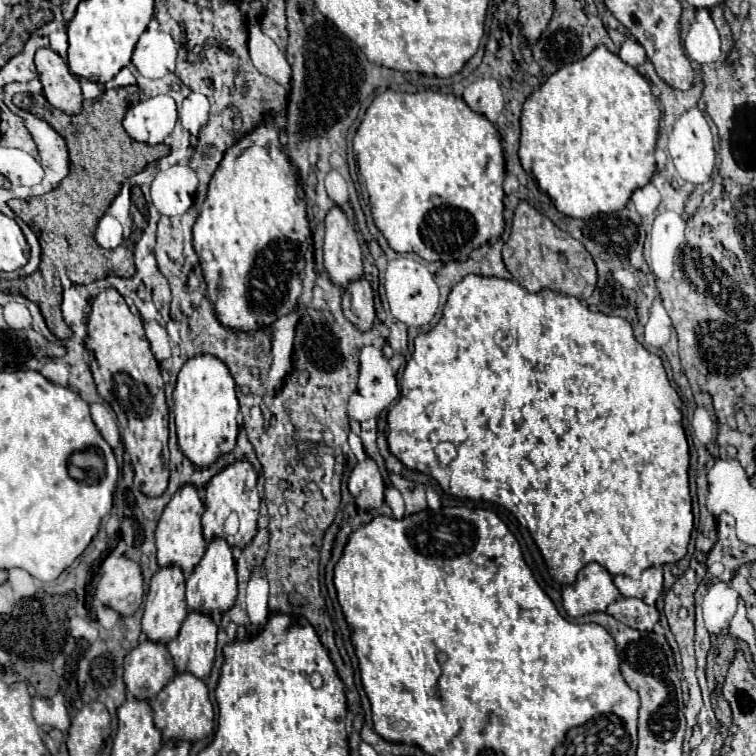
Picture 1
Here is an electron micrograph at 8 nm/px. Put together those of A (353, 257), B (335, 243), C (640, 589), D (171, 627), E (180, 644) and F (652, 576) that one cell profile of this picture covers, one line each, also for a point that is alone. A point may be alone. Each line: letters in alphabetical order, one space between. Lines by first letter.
A B
C F
D
E

